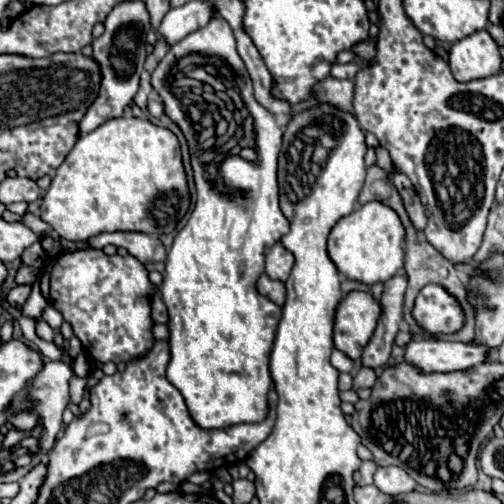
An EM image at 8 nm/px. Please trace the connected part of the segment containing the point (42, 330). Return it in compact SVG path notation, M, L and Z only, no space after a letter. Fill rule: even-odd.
M36 320L36 334L46 342L54 342L54 338L56 338L56 332L44 320Z

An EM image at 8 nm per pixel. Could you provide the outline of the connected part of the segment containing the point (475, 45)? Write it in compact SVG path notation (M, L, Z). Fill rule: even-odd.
M476 32L450 48L450 68L458 82L494 76L502 68L498 44L488 32Z

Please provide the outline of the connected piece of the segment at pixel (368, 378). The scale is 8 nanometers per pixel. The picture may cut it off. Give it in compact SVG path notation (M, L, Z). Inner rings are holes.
M360 368L358 374L354 376L352 390L358 392L358 390L362 390L362 388L372 388L374 382L376 382L376 374L374 374L374 370L370 370L370 368Z

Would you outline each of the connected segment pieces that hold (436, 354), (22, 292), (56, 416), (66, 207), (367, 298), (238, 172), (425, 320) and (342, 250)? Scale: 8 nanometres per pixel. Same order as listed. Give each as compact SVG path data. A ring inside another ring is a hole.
M414 340L406 346L404 360L416 364L420 372L458 372L484 362L484 346L474 342L446 342L446 340Z
M16 286L16 288L12 288L12 290L8 292L8 298L6 298L6 300L8 300L10 306L22 308L22 306L26 304L28 296L30 296L30 286Z
M46 360L44 368L27 383L26 388L13 398L13 401L15 401L24 398L26 395L26 398L18 404L18 408L26 408L30 404L36 404L36 412L40 414L42 424L44 424L44 436L40 440L40 454L38 456L46 454L54 446L56 436L58 436L58 432L62 428L62 412L70 404L70 392L68 392L70 378L72 378L72 368L66 362L62 362L62 360Z
M112 118L78 138L66 160L56 170L40 204L40 218L70 242L88 242L102 232L170 234L190 208L190 188L182 164L178 138L168 130L140 118Z
M350 290L338 304L334 316L334 346L350 360L358 360L380 318L380 300L370 292Z
M212 18L208 26L188 34L174 44L164 60L152 74L152 86L162 96L168 118L172 118L184 132L190 154L194 180L198 188L196 208L182 232L174 238L170 254L166 258L166 274L160 286L160 296L168 308L170 330L170 364L168 380L180 390L188 404L188 412L196 424L204 430L230 428L232 424L260 422L268 416L268 392L272 376L268 368L268 352L272 352L272 336L276 336L276 324L282 310L274 302L258 296L254 290L258 274L264 272L264 258L270 248L288 232L288 220L278 208L278 184L276 166L282 146L282 130L274 116L262 108L252 96L252 84L244 62L236 52L236 42L230 24L224 18ZM186 54L202 54L218 58L216 66L226 74L228 90L204 100L202 94L192 92L188 80L176 78L174 64Z
M428 284L420 290L420 294L416 296L414 308L412 308L412 316L416 316L416 324L420 324L420 328L432 334L452 334L464 328L466 324L466 314L460 302L446 288L440 288L440 284Z
M378 200L362 204L352 214L338 220L328 236L328 254L336 268L352 280L374 284L386 282L404 266L404 242L406 242L406 228L396 214L394 208L388 204L380 204Z

